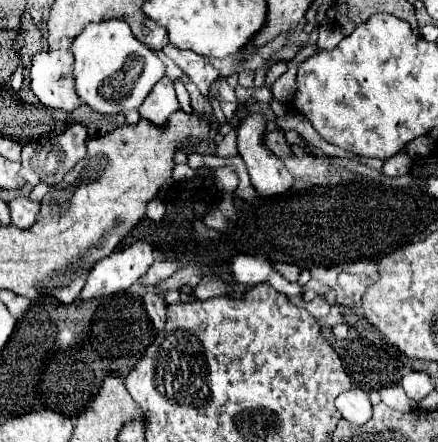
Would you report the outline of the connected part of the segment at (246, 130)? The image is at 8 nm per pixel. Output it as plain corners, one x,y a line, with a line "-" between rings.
248,115
238,127
238,153
244,159
252,187
258,197
276,197
284,195
294,187
294,177
288,173
284,163
272,155
264,143
264,125
262,115

